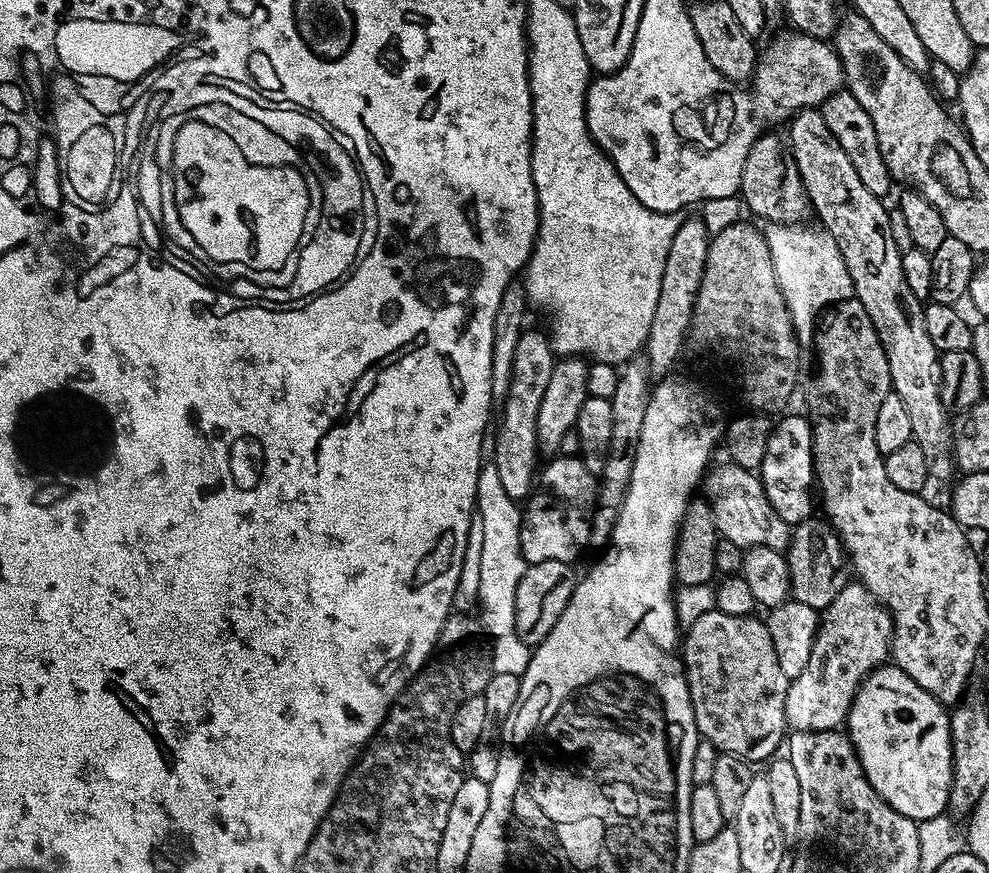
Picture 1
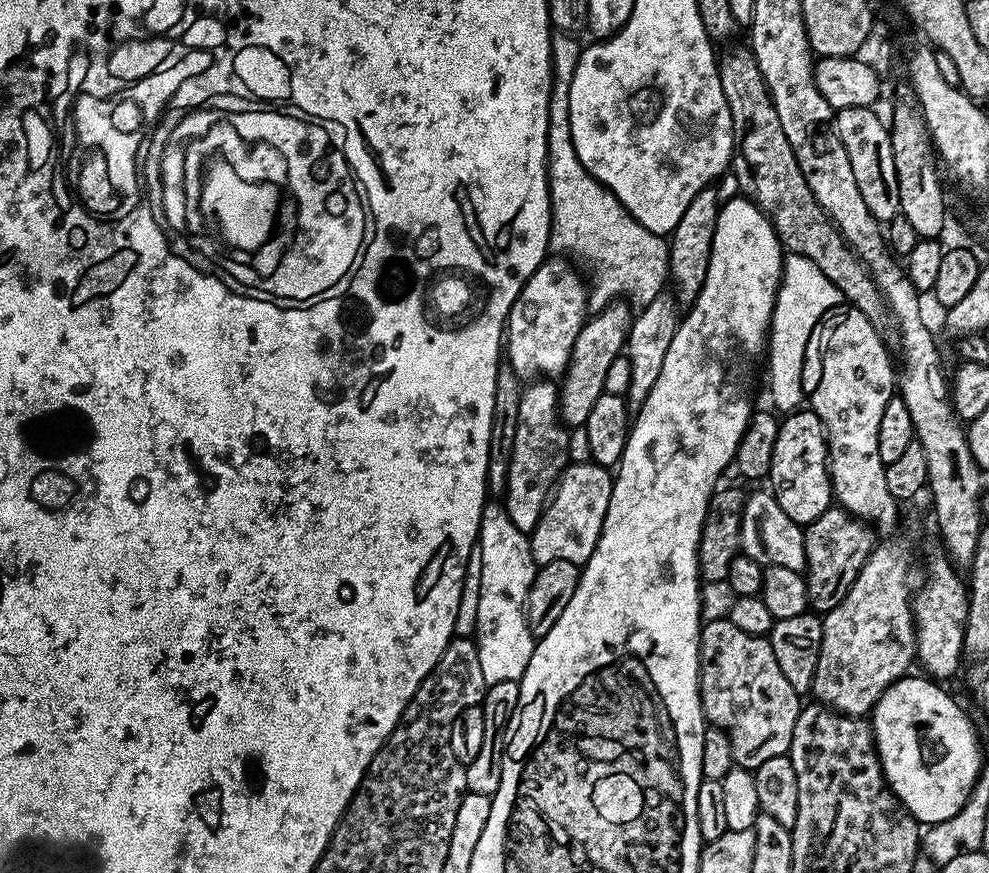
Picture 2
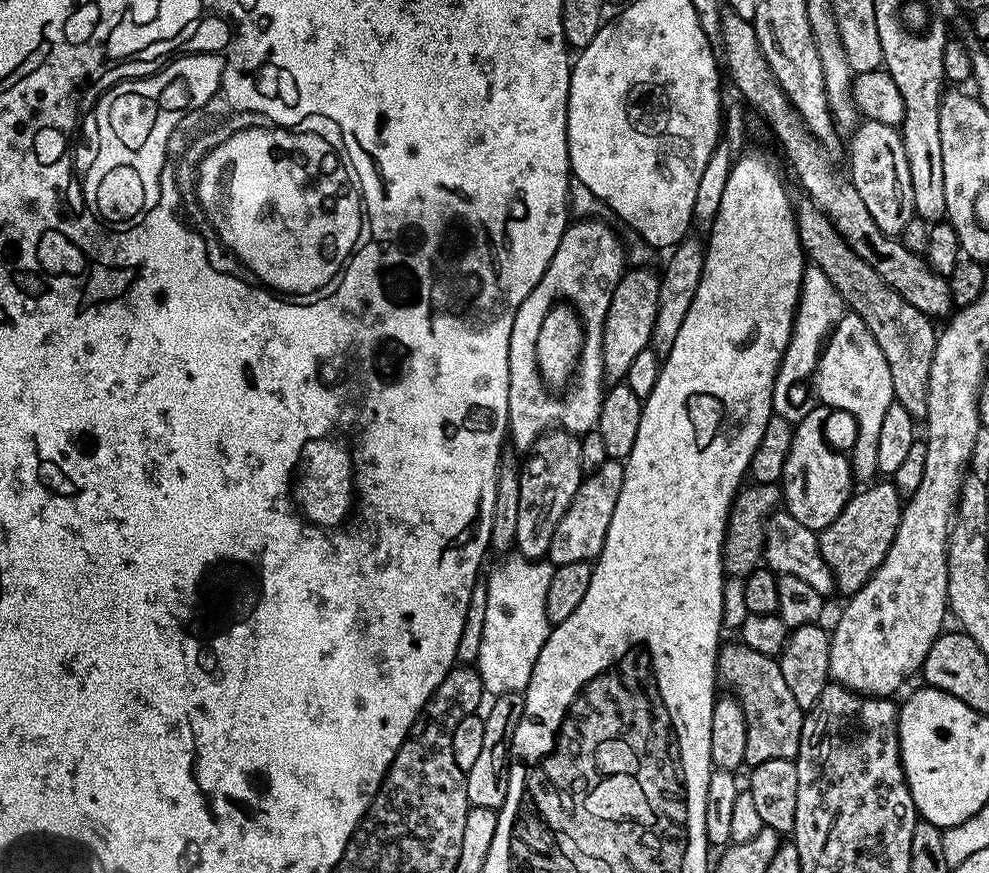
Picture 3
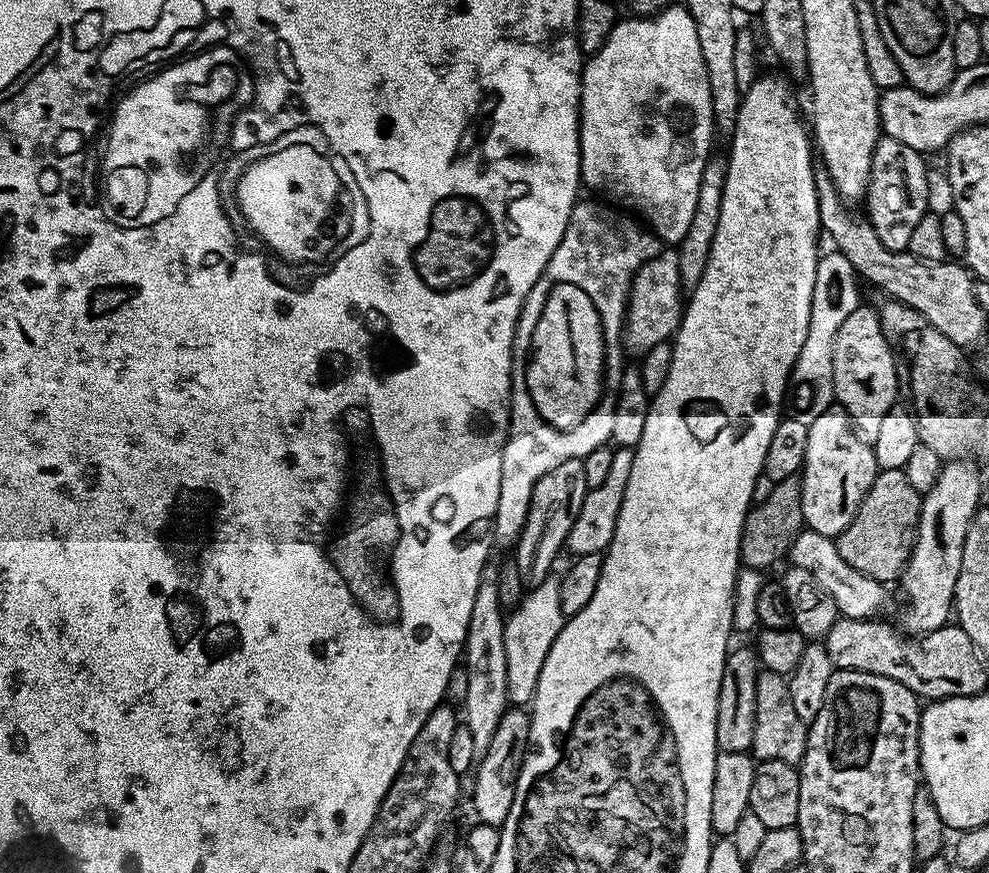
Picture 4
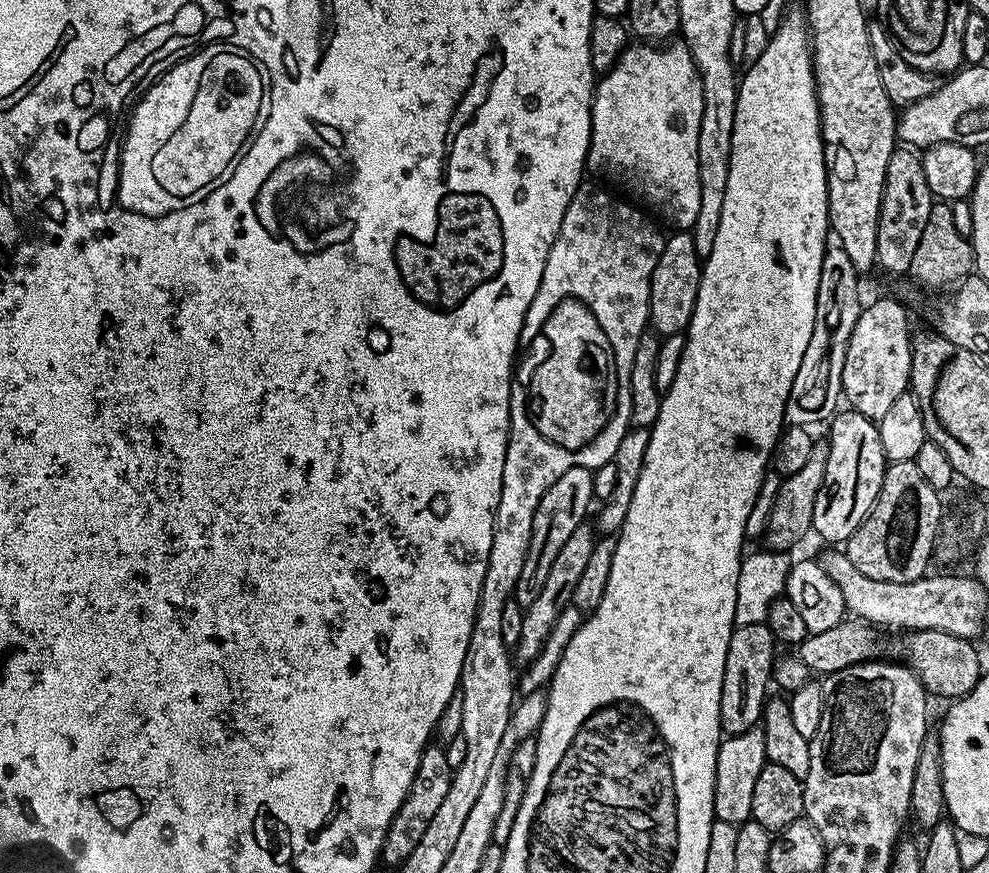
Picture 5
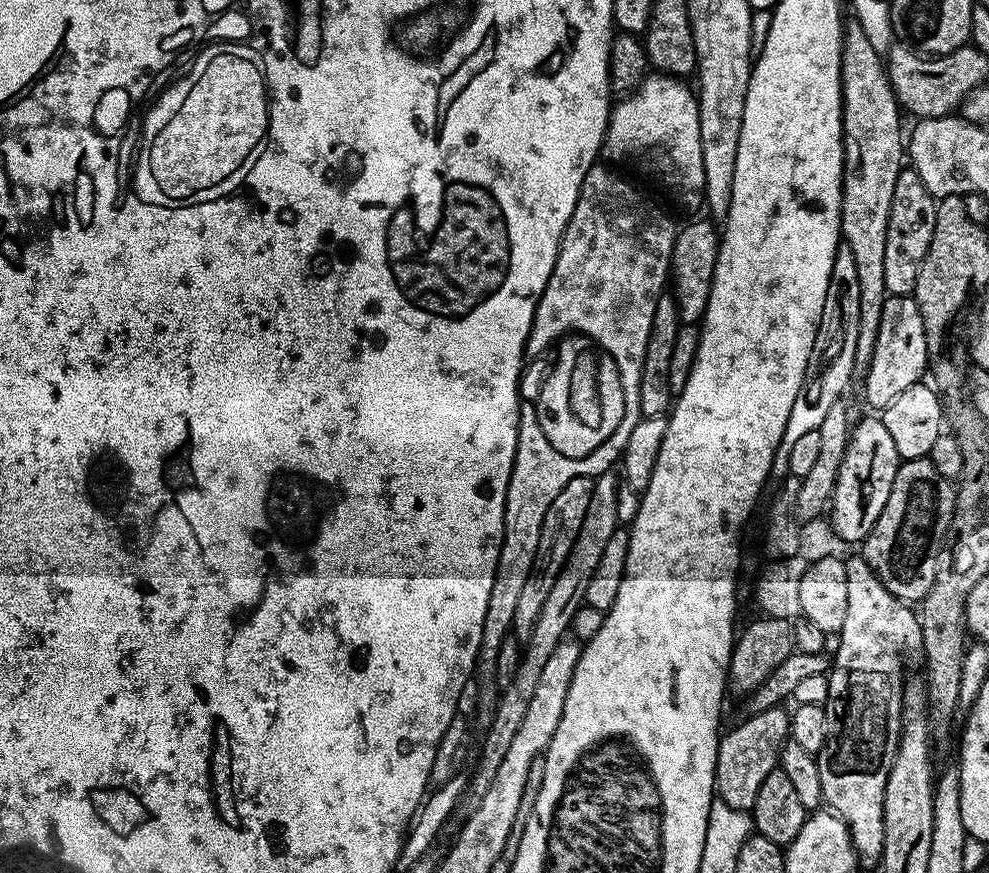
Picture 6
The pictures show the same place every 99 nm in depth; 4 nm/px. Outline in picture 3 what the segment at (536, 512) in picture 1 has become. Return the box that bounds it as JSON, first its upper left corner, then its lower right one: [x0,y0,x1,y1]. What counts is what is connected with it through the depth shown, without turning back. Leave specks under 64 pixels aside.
[547,459,625,566]

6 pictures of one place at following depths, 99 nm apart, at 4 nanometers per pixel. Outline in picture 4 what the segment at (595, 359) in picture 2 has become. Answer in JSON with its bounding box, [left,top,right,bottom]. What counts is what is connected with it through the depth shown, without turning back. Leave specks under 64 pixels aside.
[622,246,686,358]

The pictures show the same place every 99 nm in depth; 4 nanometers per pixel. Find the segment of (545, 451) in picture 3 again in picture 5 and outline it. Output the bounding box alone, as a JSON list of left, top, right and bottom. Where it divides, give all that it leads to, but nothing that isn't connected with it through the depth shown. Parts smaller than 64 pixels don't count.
[514,468,592,609]

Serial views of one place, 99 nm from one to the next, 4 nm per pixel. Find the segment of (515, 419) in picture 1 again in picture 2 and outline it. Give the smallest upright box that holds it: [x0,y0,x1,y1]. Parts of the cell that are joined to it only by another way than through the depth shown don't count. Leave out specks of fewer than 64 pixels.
[502,378,570,534]

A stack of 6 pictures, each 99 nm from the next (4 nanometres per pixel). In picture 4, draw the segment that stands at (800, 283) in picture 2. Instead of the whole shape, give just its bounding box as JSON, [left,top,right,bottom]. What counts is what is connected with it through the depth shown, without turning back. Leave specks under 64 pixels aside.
[784,250,861,421]

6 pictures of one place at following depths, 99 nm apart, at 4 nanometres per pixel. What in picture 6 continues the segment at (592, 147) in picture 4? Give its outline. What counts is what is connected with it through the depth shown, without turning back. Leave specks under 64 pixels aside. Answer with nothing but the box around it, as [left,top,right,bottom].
[603,74,704,204]

